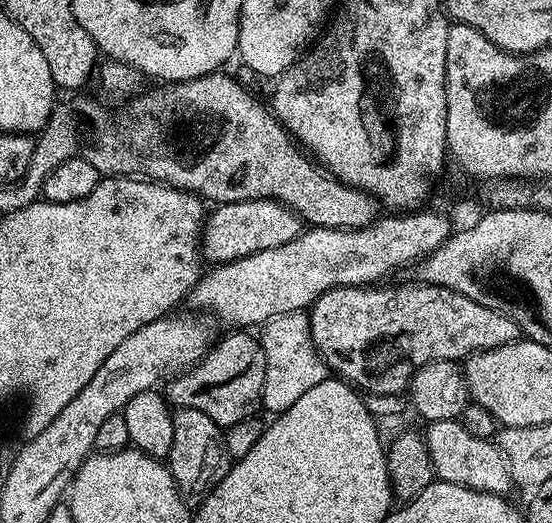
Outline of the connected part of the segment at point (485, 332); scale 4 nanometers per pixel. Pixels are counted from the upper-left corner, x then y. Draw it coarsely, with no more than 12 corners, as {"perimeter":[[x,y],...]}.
{"perimeter":[[451,288],[327,291],[313,342],[342,379],[404,395],[428,362],[522,337]]}

